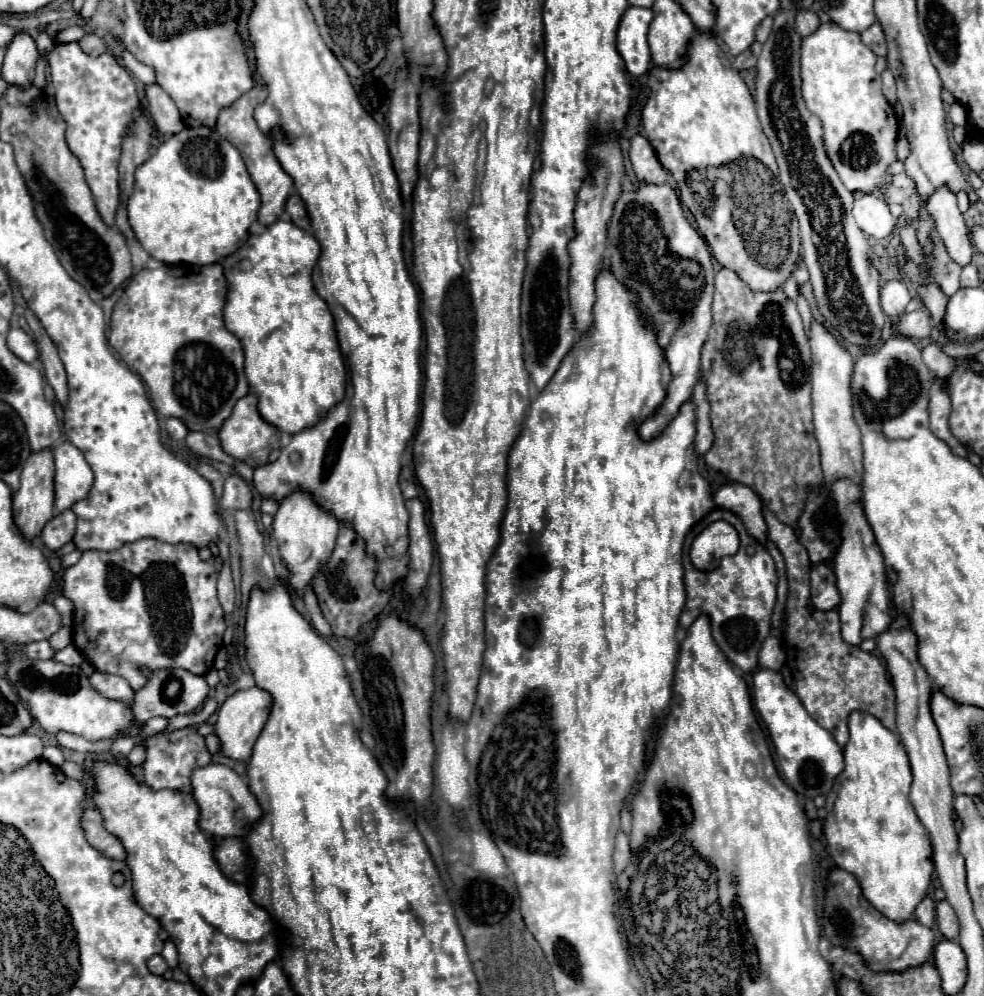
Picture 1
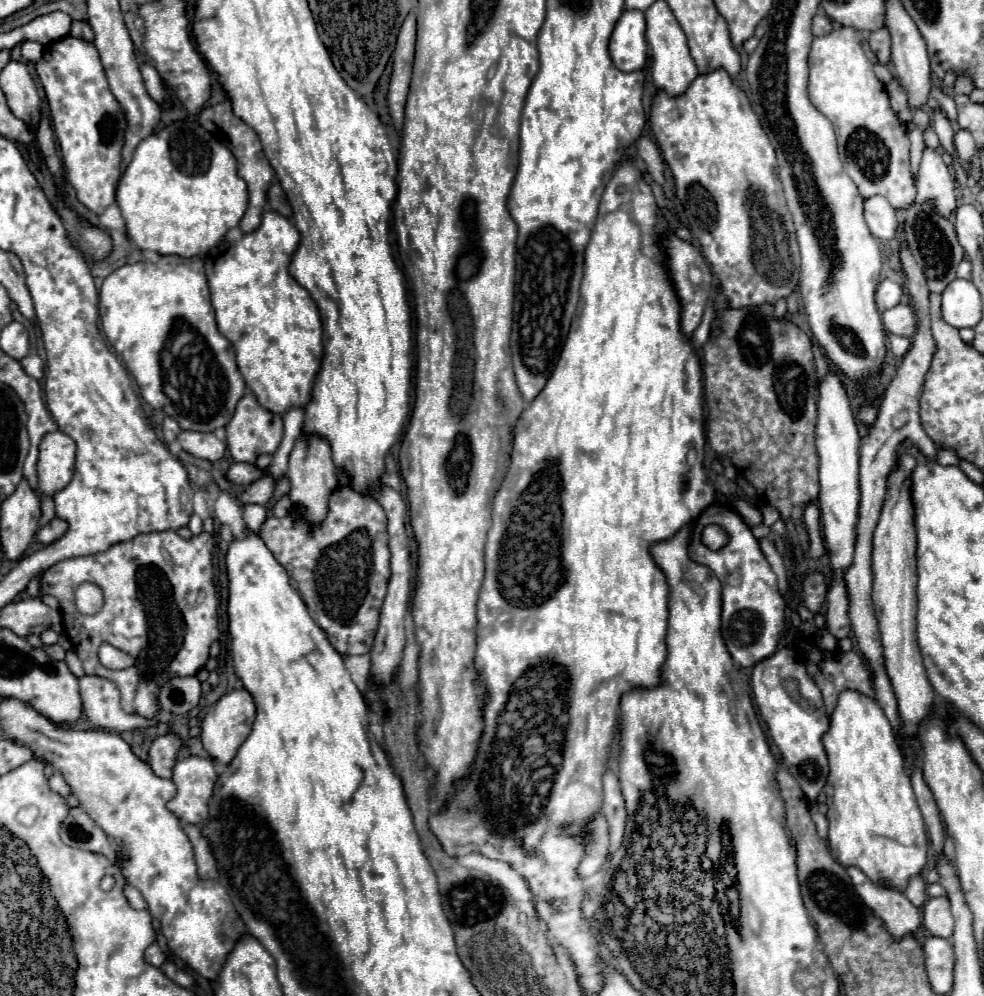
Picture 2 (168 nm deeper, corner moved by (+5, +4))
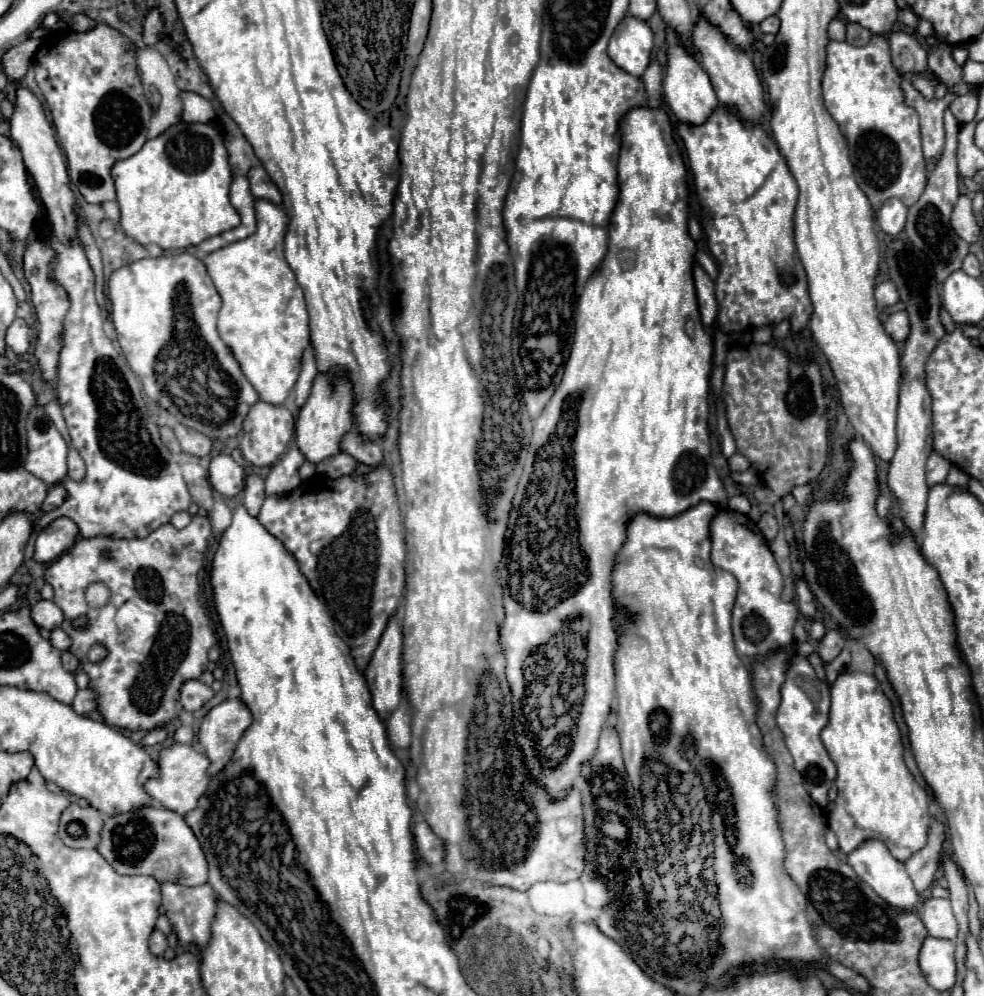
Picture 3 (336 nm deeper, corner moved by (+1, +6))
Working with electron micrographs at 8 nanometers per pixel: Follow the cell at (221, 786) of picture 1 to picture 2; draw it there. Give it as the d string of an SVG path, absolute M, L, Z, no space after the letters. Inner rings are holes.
M198 756L182 758L174 766L172 780L178 794L168 802L168 810L172 810L182 824L204 824L204 820L208 820L208 800L218 780L214 762Z

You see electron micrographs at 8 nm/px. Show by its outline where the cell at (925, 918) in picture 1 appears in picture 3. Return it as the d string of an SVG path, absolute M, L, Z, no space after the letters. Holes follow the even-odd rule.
M934 820L928 828L928 842L924 848L920 848L908 862L904 862L906 872L910 874L914 888L918 892L924 892L934 884L936 872L940 868L940 854L942 854L942 844L946 840L944 826L940 820Z

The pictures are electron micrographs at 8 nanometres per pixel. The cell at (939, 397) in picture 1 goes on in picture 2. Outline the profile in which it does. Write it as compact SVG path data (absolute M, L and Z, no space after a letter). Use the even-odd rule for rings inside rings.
M938 448L936 460L938 460L938 464L944 464L944 466L958 466L960 464L960 458L952 448L948 448L948 450L946 448Z

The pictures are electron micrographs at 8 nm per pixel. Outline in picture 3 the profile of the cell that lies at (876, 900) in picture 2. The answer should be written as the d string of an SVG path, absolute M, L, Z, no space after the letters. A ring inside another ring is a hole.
M866 840L862 842L852 854L848 854L846 862L856 870L858 878L864 880L868 886L874 888L874 892L884 898L888 904L898 906L902 910L914 910L918 904L918 892L912 886L912 880L908 878L908 872L904 870L904 864L896 858L892 858L890 850L880 840Z

